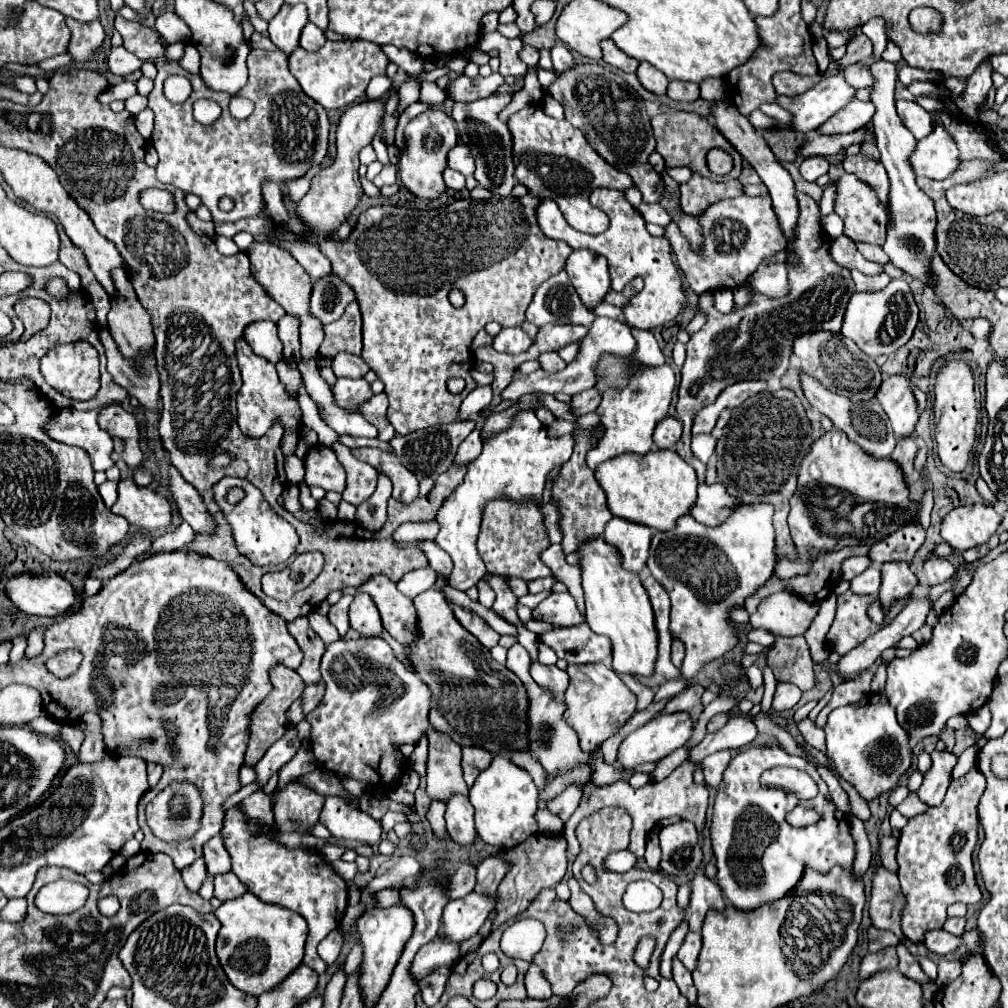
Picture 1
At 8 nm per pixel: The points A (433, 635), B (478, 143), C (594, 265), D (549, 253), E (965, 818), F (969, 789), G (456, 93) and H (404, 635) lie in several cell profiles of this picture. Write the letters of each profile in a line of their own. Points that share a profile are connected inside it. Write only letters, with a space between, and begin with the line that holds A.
A
B
C
D
E F
G
H

